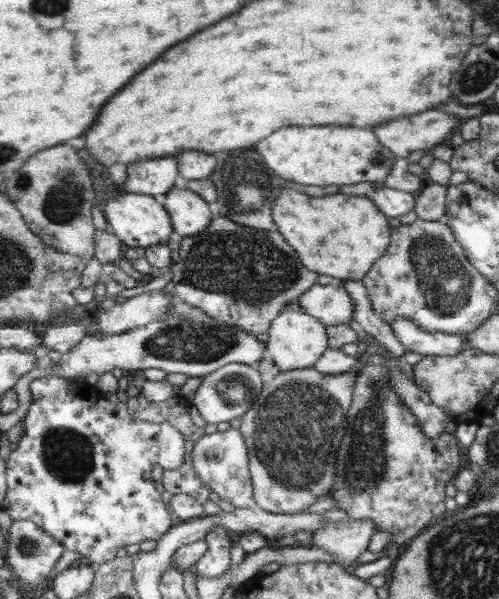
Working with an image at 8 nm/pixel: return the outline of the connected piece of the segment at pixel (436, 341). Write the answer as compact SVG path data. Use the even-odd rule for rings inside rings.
M396 318L392 322L396 337L407 347L408 351L426 356L455 356L464 351L468 345L466 335L453 335L420 330L408 318Z

